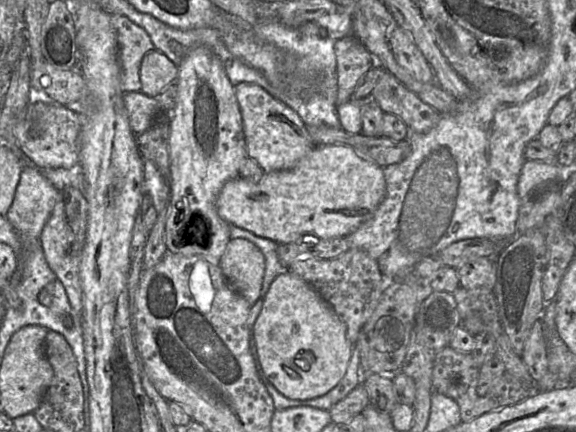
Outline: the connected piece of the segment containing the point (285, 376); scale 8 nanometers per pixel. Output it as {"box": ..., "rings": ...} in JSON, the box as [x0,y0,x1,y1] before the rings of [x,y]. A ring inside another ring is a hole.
{"box":[251,271,353,400],"rings":[[[290,271],[273,280],[252,327],[251,354],[257,371],[261,370],[281,395],[291,400],[309,400],[325,395],[344,376],[353,347],[346,337],[344,322],[309,283]]]}

